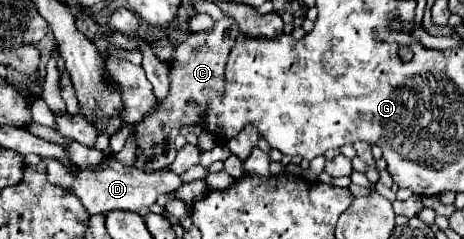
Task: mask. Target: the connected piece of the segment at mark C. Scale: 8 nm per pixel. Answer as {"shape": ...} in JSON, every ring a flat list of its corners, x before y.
{"shape":[[224,16,222,20,216,20,210,30,194,32,182,44,178,44,174,52,174,64,170,66,172,86,168,98,162,104,158,104,156,110,134,128,136,142,142,150,140,158,136,158,136,166,140,170,152,172,166,168,174,162,174,138,178,136,180,128,184,124,196,124,196,120,202,118,202,112,208,106,208,102,224,92,224,66,238,34,240,32,236,20]]}

